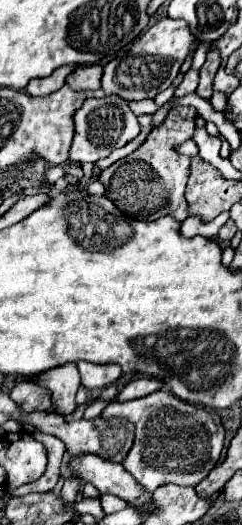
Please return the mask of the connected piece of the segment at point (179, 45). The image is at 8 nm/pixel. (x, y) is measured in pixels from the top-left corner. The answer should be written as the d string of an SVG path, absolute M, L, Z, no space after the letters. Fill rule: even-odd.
M164 17L140 35L126 55L114 57L104 67L102 89L106 95L118 95L122 99L154 99L160 91L172 85L194 43L196 37L190 33L186 21Z

